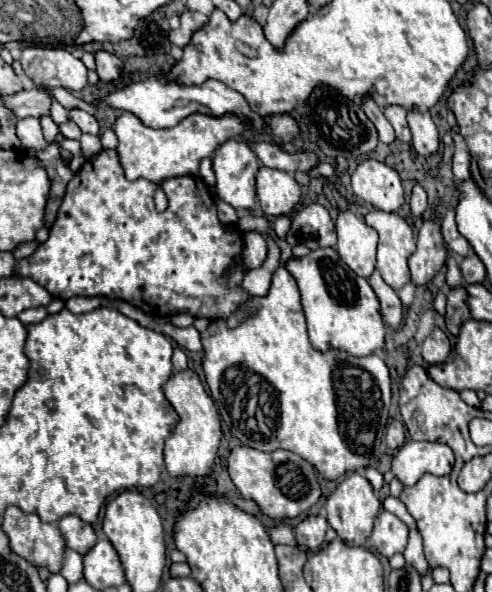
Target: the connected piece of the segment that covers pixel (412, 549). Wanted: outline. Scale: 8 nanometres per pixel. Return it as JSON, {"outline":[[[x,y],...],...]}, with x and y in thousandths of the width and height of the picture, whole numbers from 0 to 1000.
{"outline":[[[833,894],[833,910],[829,910],[829,921],[825,921],[821,941],[825,941],[825,951],[833,951],[837,958],[846,958],[854,965],[854,971],[866,968],[870,951],[866,951],[862,931],[858,931],[858,904],[854,904],[850,894]]]}

